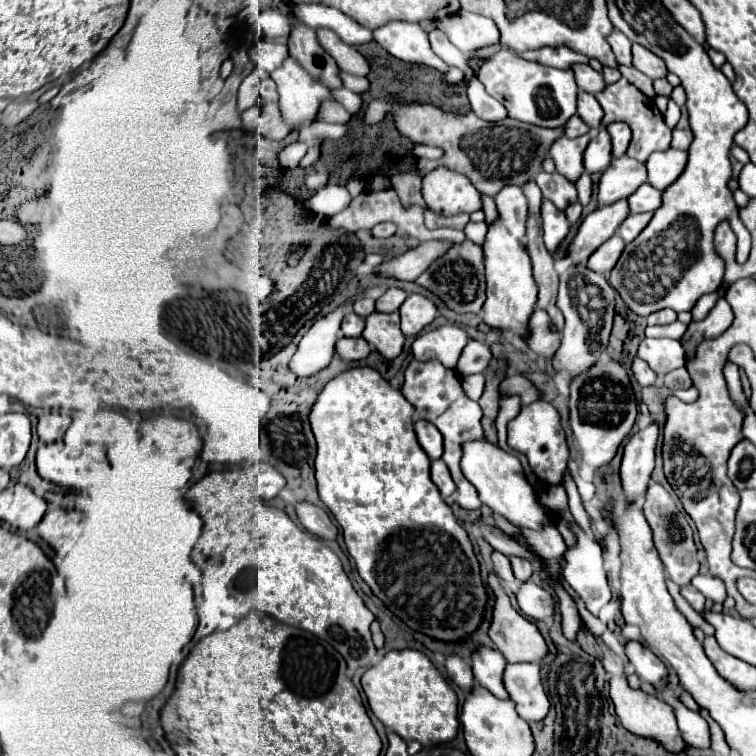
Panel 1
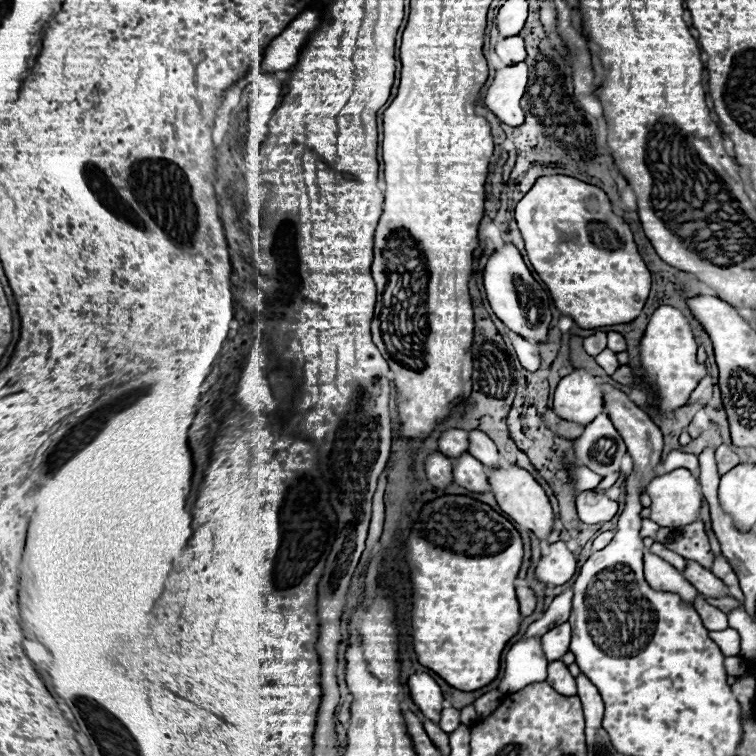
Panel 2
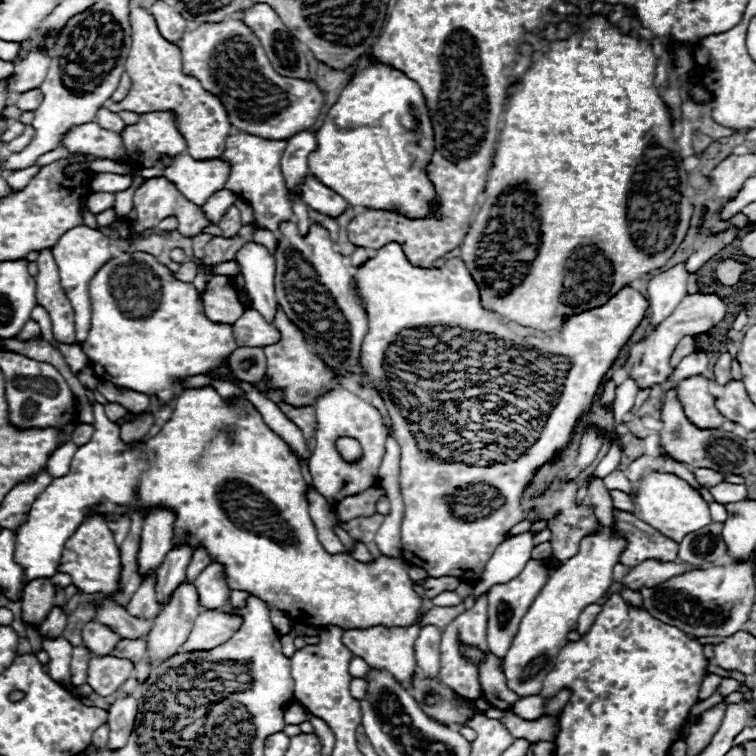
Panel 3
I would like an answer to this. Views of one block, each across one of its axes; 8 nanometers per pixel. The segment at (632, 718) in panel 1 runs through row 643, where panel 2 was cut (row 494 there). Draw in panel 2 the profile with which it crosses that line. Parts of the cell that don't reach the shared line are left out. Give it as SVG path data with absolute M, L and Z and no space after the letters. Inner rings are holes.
M596 490L580 492L576 496L576 508L584 524L608 522L618 512L618 504L608 496L604 496L604 492L596 492Z

